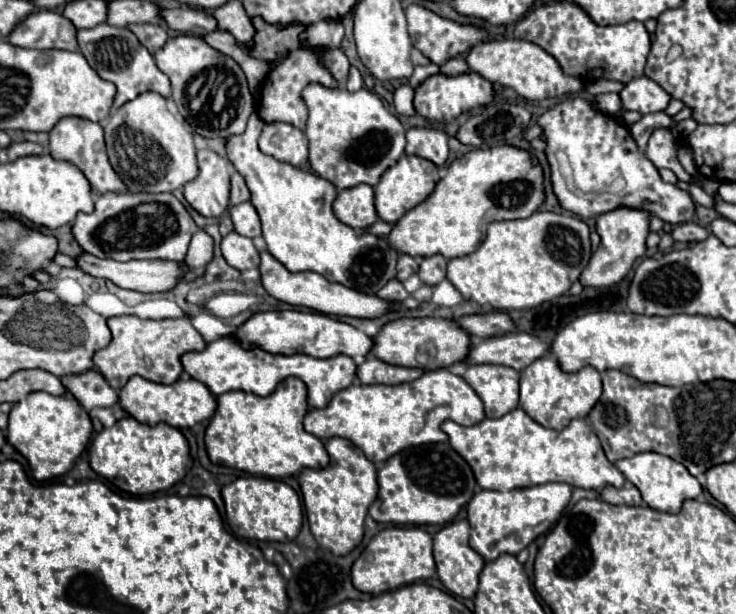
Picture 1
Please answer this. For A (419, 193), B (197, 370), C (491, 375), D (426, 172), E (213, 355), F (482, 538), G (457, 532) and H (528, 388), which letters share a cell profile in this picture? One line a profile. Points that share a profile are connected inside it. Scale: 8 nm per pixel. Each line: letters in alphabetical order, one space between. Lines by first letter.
A D
B E
C
F
G
H

